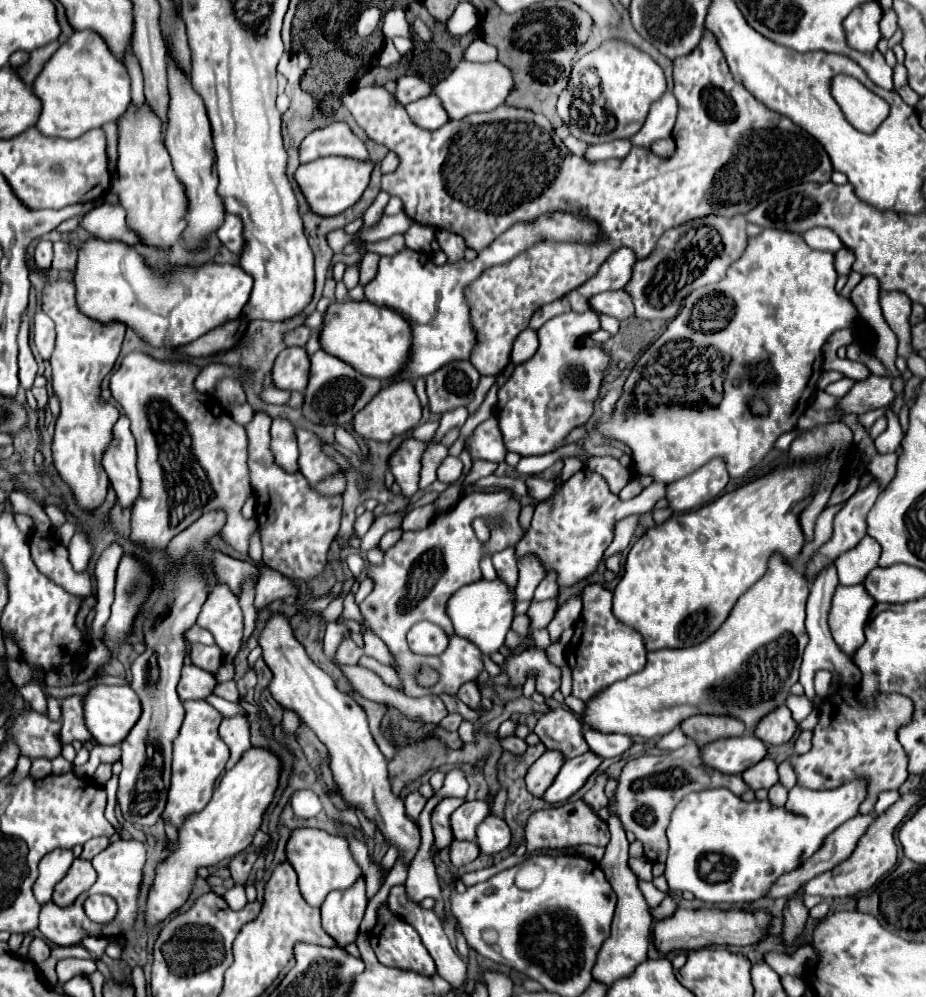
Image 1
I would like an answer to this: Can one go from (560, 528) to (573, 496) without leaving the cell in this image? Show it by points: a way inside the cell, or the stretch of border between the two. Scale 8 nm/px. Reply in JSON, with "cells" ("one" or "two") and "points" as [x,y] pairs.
{"cells":"one","points":[[564,534]]}

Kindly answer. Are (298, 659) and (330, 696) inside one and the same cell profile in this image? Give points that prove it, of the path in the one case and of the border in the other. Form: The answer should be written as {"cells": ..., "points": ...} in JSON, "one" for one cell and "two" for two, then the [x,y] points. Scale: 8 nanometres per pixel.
{"cells":"one","points":[[321,685]]}

